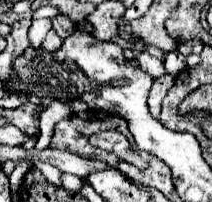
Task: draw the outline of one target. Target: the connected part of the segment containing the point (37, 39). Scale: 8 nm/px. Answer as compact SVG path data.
M35 19L33 25L29 27L29 39L31 39L31 47L37 49L41 47L47 31L51 29L51 19Z

